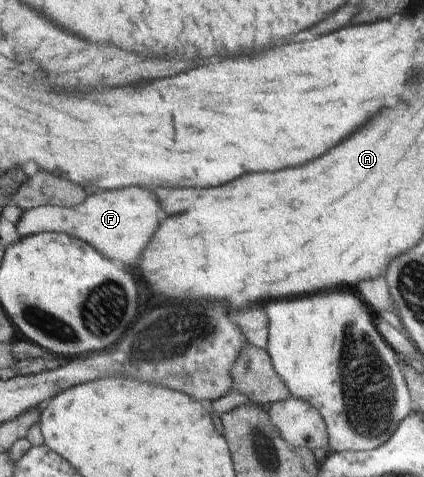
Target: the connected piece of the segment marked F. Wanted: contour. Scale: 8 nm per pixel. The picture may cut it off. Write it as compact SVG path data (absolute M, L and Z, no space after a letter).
M120 188L89 195L83 204L74 207L41 205L24 211L16 222L21 238L39 233L65 233L77 237L108 256L111 260L136 266L148 247L163 217L160 200L143 188Z

